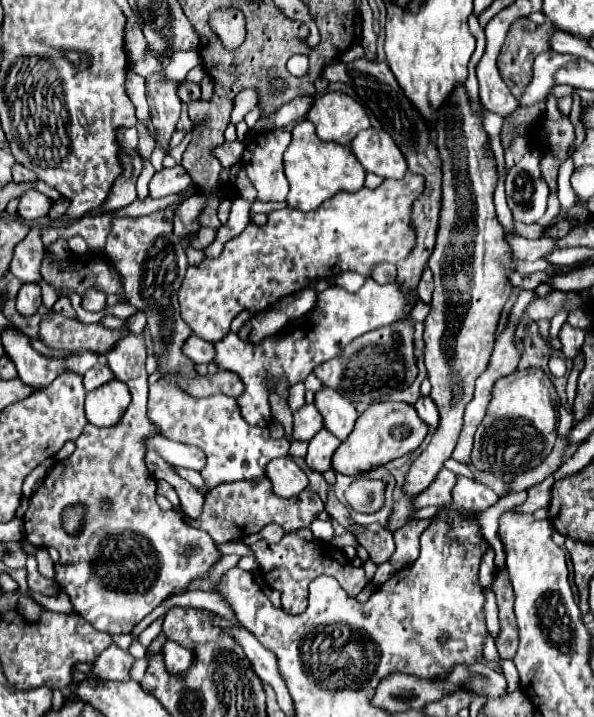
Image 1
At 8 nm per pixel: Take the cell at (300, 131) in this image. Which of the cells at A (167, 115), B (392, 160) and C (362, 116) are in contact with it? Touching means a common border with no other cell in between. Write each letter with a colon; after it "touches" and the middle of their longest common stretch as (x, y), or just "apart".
A: apart
B: touches (357, 159)
C: touches (322, 139)

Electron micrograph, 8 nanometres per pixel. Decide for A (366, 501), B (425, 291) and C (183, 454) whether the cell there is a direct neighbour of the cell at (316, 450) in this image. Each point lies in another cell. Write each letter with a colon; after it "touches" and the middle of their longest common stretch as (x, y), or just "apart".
A: apart
B: apart
C: apart

